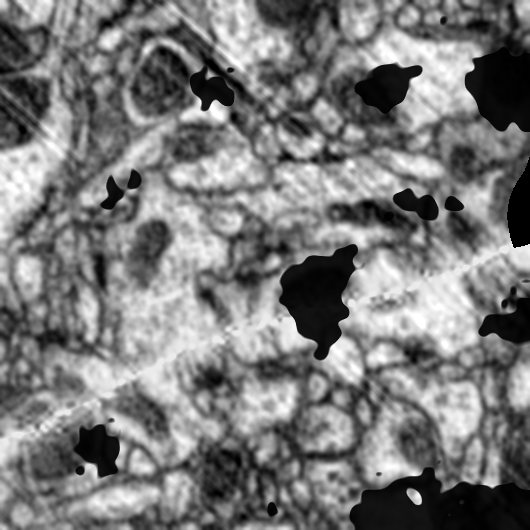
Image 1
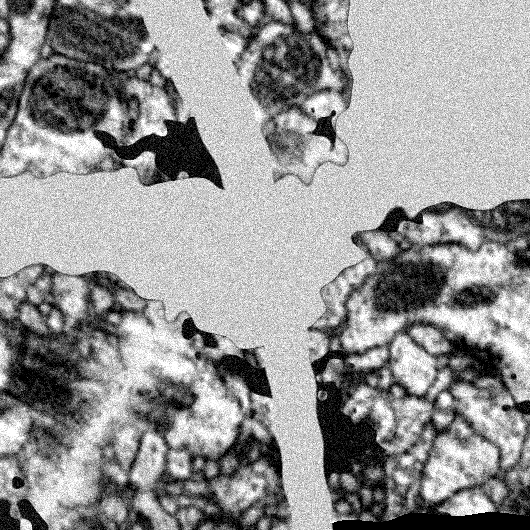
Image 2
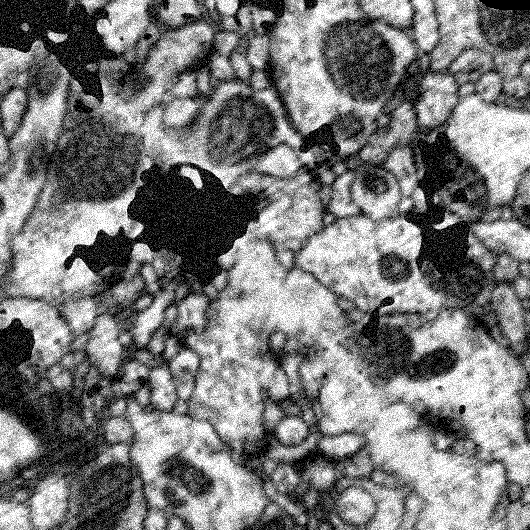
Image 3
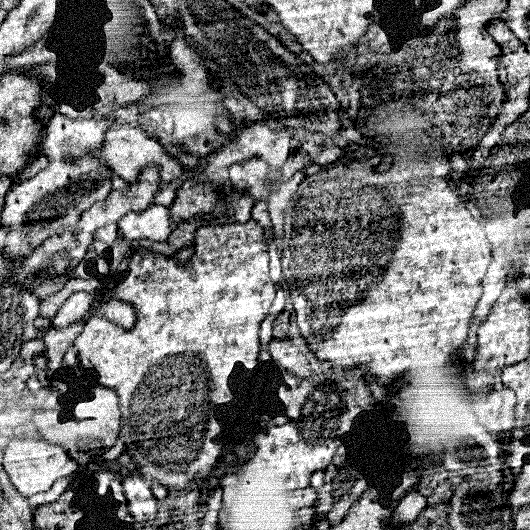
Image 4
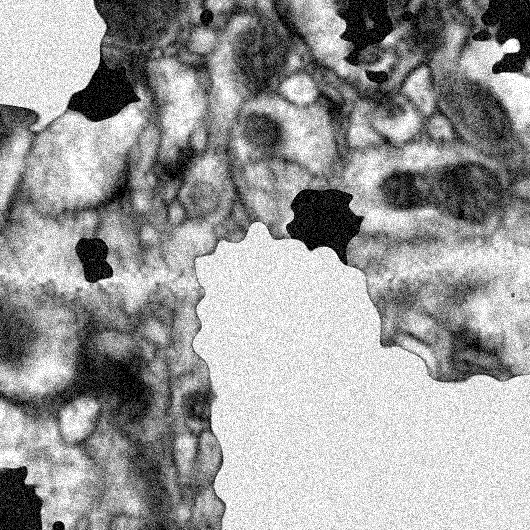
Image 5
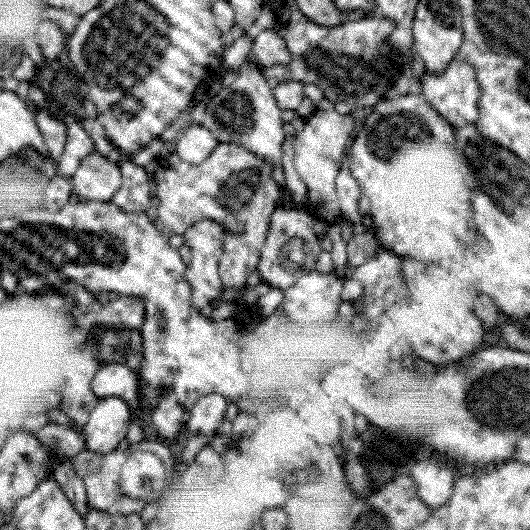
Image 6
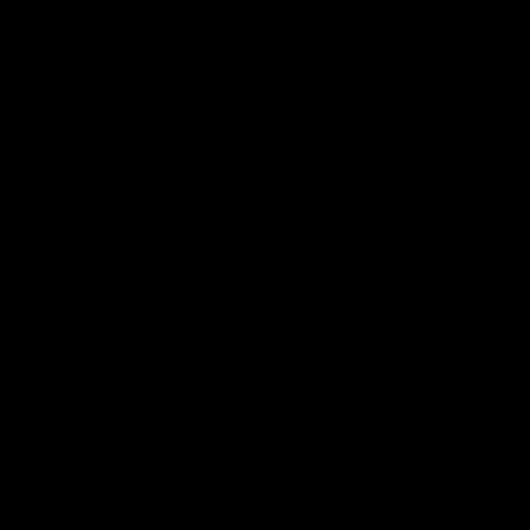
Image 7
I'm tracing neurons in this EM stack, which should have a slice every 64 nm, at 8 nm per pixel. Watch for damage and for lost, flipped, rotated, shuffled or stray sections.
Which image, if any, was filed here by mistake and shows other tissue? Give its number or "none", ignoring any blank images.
4

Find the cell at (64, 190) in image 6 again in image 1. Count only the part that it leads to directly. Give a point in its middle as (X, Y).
(353, 134)

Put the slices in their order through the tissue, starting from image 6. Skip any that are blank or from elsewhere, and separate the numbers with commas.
6, 5, 2, 3, 1

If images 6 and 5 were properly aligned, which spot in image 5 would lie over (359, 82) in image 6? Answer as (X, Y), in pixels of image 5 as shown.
(136, 28)

